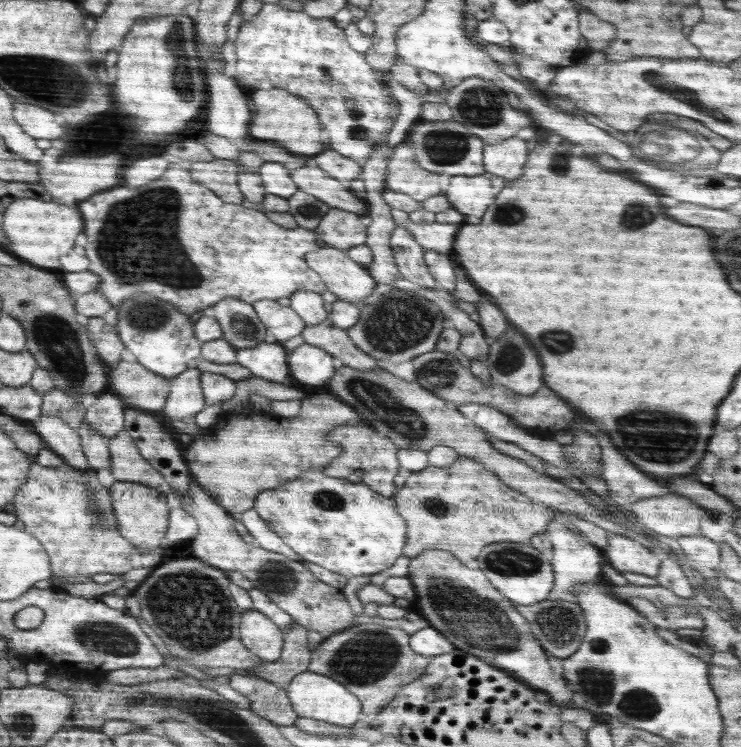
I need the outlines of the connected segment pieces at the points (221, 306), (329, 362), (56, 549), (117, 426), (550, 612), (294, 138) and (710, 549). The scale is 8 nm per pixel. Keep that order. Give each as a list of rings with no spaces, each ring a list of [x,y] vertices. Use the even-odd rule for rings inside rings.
[[[228,298],[213,304],[212,310],[223,330],[222,338],[234,348],[252,348],[265,341],[267,326],[259,319],[251,304]]]
[[[304,343],[291,350],[287,355],[290,375],[303,386],[320,388],[335,375],[336,365],[329,352]]]
[[[34,462],[28,480],[14,498],[15,516],[25,524],[24,530],[44,546],[55,576],[125,574],[133,568],[155,568],[161,563],[161,546],[141,551],[120,534],[110,487],[100,484],[94,469],[78,470],[66,463],[47,467]]]
[[[104,391],[98,394],[96,400],[94,400],[94,404],[87,408],[87,411],[84,413],[84,423],[88,423],[94,432],[102,434],[104,438],[112,438],[118,432],[123,431],[123,412],[125,411],[125,407],[123,400],[118,394]]]
[[[546,599],[531,605],[514,605],[515,609],[528,620],[530,631],[532,631],[536,640],[542,644],[542,648],[544,648],[544,651],[550,656],[566,659],[568,656],[572,656],[574,652],[578,651],[578,648],[582,645],[587,632],[587,622],[582,609],[574,600],[555,601]]]
[[[272,88],[272,90],[258,90],[254,92],[252,98],[258,106],[258,112],[250,124],[250,134],[254,138],[276,142],[278,146],[284,146],[286,150],[298,156],[314,156],[324,150],[322,128],[320,128],[318,116],[300,96],[292,96],[284,92],[282,88]]]
[[[698,534],[678,537],[677,541],[680,550],[693,565],[703,570],[713,570],[719,565],[721,552],[712,539]]]

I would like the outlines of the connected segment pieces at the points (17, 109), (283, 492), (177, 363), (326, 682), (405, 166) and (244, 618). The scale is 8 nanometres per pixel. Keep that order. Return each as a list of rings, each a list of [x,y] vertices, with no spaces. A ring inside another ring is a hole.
[[[13,100],[14,120],[24,128],[26,134],[30,134],[35,139],[62,138],[64,136],[64,128],[66,124],[61,121],[53,112],[42,108],[37,104],[18,102]]]
[[[323,471],[320,472],[303,472],[301,476],[298,477],[298,480],[289,480],[276,488],[270,488],[261,492],[255,500],[254,509],[260,515],[262,520],[265,520],[268,528],[274,531],[282,540],[292,549],[294,552],[299,554],[299,557],[307,560],[308,562],[313,562],[326,570],[331,570],[342,576],[346,576],[347,579],[352,578],[353,576],[371,576],[377,572],[382,572],[393,565],[393,562],[399,557],[402,556],[402,551],[404,545],[406,544],[407,539],[407,526],[405,520],[400,516],[400,513],[396,510],[393,500],[391,497],[385,497],[378,492],[373,491],[367,484],[364,483],[352,483],[345,478],[334,478],[333,476],[326,476]],[[322,540],[328,540],[328,550],[324,552],[320,548],[320,542]]]
[[[144,294],[123,300],[115,326],[120,340],[136,356],[136,360],[154,374],[169,380],[184,372],[201,357],[202,344],[195,337],[190,316],[164,300],[150,299]]]
[[[305,671],[294,676],[286,688],[287,700],[290,700],[292,709],[298,717],[305,719],[321,720],[322,723],[337,724],[355,728],[362,715],[361,703],[347,688],[328,678],[314,672]]]
[[[406,138],[394,148],[394,156],[388,160],[386,170],[390,172],[385,179],[386,188],[404,192],[420,203],[429,196],[444,193],[445,188],[439,184],[440,176],[416,164],[414,148]]]
[[[252,608],[241,614],[241,642],[263,662],[276,662],[283,650],[283,636],[278,625]]]

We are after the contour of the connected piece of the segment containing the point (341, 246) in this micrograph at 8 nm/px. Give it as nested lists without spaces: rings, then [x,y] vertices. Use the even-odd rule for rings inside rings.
[[[332,208],[324,214],[319,226],[313,230],[326,245],[341,251],[353,246],[365,244],[367,239],[367,221],[360,220],[360,215]]]

